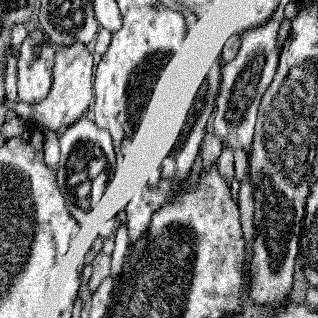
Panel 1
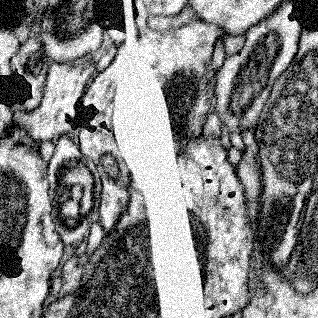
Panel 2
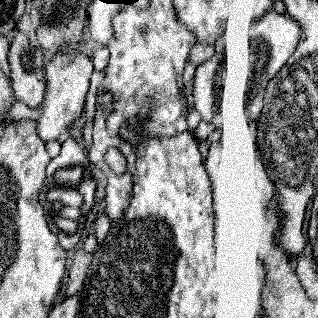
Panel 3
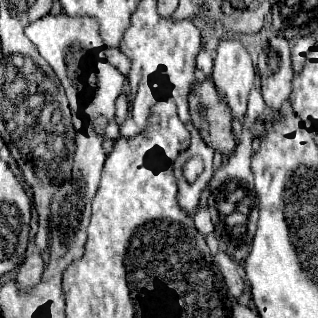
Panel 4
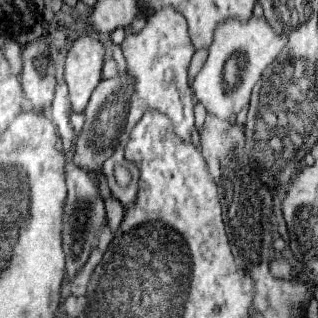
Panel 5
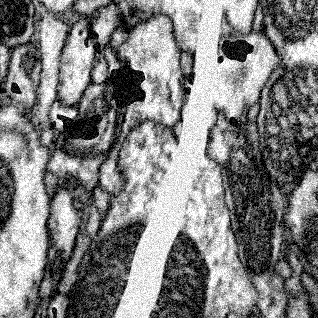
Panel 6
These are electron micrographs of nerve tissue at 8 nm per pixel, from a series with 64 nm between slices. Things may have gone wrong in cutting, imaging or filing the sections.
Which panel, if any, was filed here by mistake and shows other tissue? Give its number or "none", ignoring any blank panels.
none

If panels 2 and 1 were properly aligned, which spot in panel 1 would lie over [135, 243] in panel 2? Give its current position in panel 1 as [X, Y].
[162, 242]

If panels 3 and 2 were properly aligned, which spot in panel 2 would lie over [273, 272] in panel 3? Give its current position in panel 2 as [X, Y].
[264, 270]

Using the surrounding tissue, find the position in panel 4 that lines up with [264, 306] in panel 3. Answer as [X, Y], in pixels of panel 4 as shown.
[72, 306]

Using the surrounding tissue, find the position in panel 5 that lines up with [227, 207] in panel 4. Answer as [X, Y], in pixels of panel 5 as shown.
[90, 207]

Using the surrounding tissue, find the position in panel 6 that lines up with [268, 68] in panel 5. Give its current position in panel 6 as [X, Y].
[274, 70]

